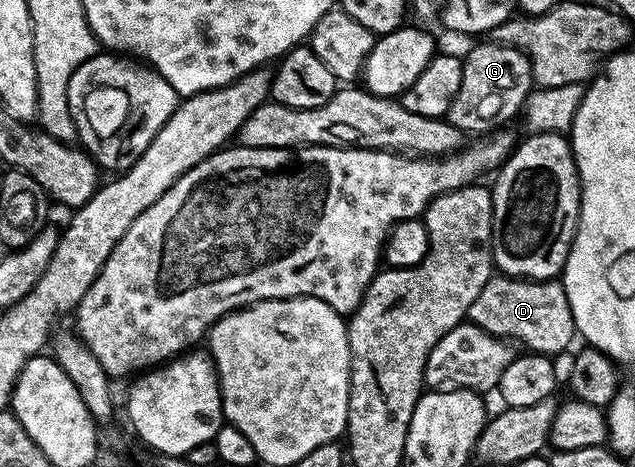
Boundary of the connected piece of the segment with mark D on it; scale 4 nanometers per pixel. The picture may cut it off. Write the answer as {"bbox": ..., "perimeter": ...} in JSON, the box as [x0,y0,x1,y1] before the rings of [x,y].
{"bbox":[466,274,576,355],"perimeter":[[[491,274],[476,301],[472,301],[466,319],[498,339],[523,343],[527,352],[536,355],[559,355],[576,339],[568,297],[561,282],[553,279],[514,279],[511,275]]]}

